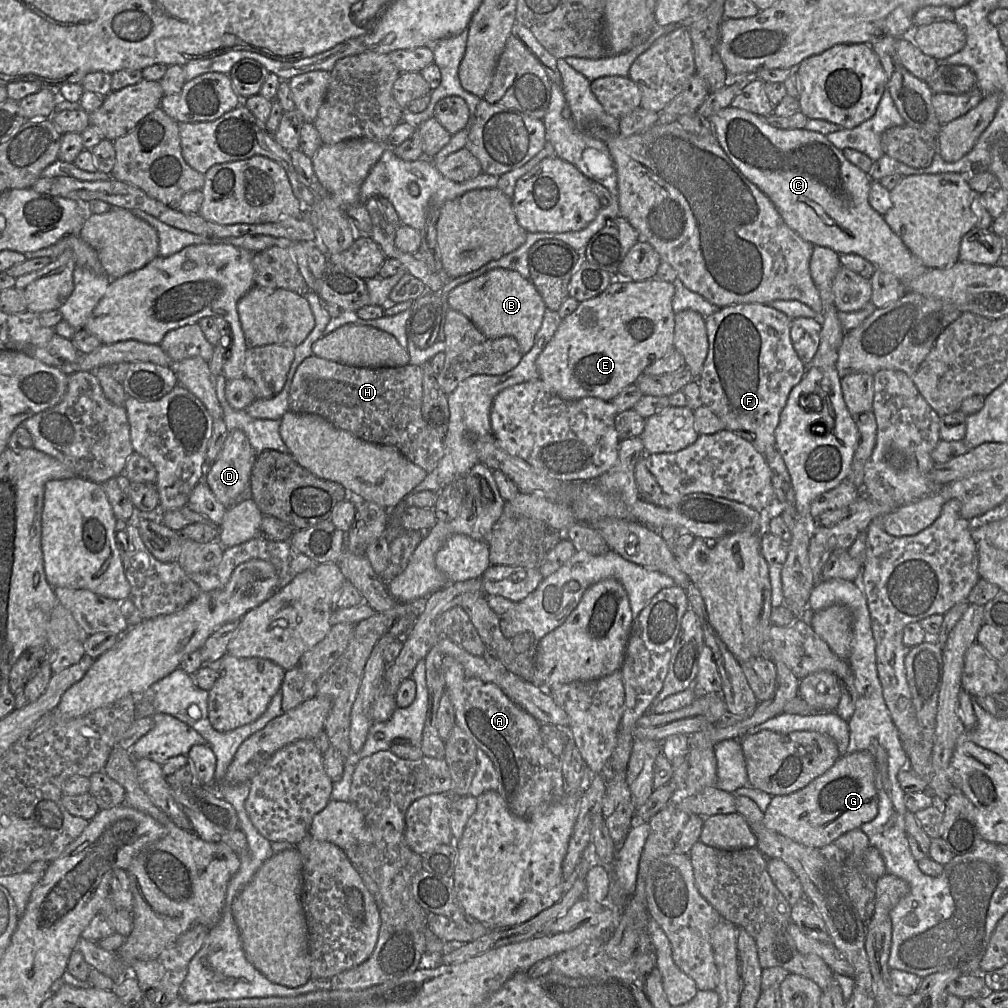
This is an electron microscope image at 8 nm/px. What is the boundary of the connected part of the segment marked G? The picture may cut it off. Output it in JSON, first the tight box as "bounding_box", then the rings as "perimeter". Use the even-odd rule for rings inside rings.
{"bounding_box":[763,751,878,849],"perimeter":[[[867,751],[842,755],[824,774],[804,788],[772,797],[763,823],[766,828],[795,842],[821,849],[844,833],[859,828],[878,814],[875,761]]]}

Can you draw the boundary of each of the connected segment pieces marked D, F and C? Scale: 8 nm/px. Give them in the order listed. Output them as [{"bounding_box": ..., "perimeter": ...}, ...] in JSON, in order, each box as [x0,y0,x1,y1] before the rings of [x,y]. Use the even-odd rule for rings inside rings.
[{"bounding_box":[204,430,256,508],"perimeter":[[[241,430],[228,432],[219,455],[207,466],[204,476],[204,483],[225,508],[246,498],[256,458],[256,452]]]},{"bounding_box":[697,304,807,455],"perimeter":[[[732,304],[706,318],[708,353],[697,379],[702,404],[729,430],[749,441],[765,455],[775,450],[775,429],[791,389],[800,382],[807,366],[799,359],[790,337],[791,318],[768,304]]]},{"bounding_box":[708,106,927,282],"perimeter":[[[730,106],[708,119],[719,145],[733,164],[769,197],[786,225],[803,240],[814,246],[830,248],[839,255],[857,254],[873,264],[875,269],[890,273],[902,282],[919,276],[927,269],[891,230],[883,215],[870,206],[868,197],[872,181],[869,174],[849,162],[843,151],[836,148],[826,135],[805,128],[779,129],[752,112]]]}]

